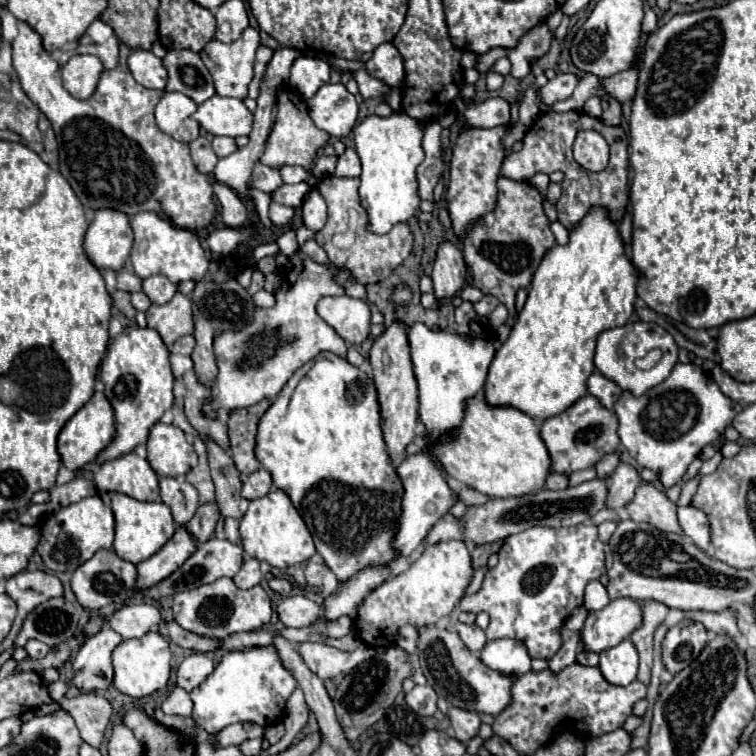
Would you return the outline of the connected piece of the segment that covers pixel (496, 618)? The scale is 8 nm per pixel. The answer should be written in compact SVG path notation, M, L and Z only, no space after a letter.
M534 526L508 536L498 556L500 560L486 572L482 588L472 596L464 596L460 608L490 614L488 640L516 638L526 644L532 658L552 658L562 646L560 628L566 616L584 602L584 586L606 572L604 544L598 540L596 526Z

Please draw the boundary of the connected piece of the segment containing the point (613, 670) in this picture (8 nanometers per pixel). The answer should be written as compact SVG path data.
M624 640L614 648L600 654L600 670L610 684L626 686L636 680L638 672L638 652L632 640Z

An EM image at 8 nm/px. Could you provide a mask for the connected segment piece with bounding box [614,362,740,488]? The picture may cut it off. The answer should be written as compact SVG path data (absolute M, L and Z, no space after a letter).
M682 362L674 366L674 372L658 388L646 392L646 396L636 398L624 392L618 404L614 404L622 444L640 466L654 470L666 488L682 480L690 462L704 446L724 436L738 410L740 406L722 394L710 372Z

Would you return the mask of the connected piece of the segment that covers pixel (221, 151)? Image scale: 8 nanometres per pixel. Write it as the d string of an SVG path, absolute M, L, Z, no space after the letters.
M216 136L212 140L212 148L214 148L214 152L216 152L218 158L224 158L224 156L228 156L228 154L232 154L232 152L238 150L234 138L228 138L228 136Z

